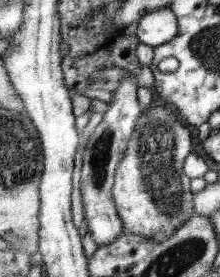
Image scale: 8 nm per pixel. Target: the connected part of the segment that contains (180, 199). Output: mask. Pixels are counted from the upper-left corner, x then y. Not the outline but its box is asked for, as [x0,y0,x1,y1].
[112,98,195,241]

